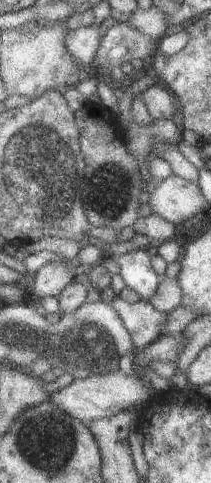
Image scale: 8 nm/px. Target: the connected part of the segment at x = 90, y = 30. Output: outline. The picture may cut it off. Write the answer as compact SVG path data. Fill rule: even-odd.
M94 23L69 31L66 39L68 53L80 63L92 65L101 33L101 24Z

